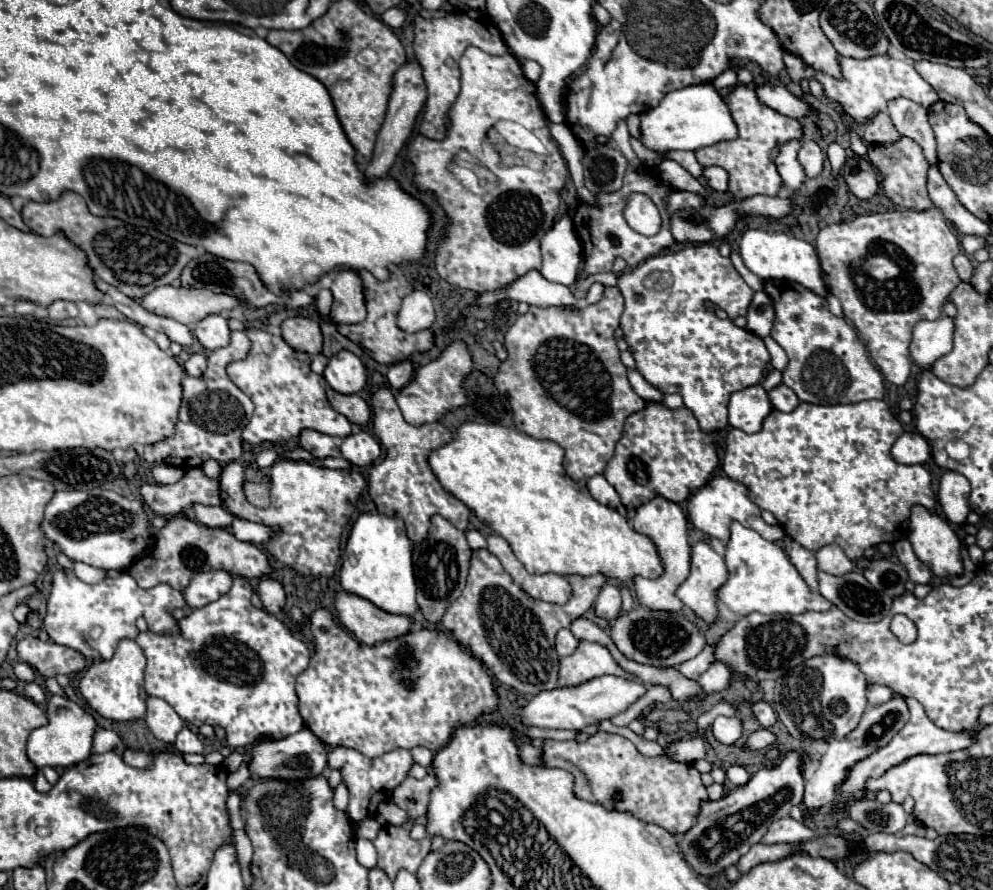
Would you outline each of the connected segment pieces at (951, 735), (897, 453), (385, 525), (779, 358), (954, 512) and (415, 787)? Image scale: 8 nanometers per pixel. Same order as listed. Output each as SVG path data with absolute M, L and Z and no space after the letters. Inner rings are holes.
M907 698L907 704L909 704L909 712L911 712L909 724L903 726L903 728L893 736L893 740L891 740L887 746L875 750L871 756L855 762L855 764L847 770L847 778L837 786L837 804L835 804L835 808L833 808L835 812L843 812L843 810L849 806L849 802L865 798L865 796L867 796L865 782L867 782L869 778L879 778L879 776L883 776L889 768L899 766L899 764L903 764L905 760L913 758L913 756L917 756L917 754L945 754L945 752L965 750L965 748L969 748L971 744L975 744L975 736L977 736L975 730L959 730L959 732L943 730L943 728L935 726L935 724L927 718L923 706L921 706L915 698Z
M905 432L895 440L891 454L899 464L923 464L931 456L931 448L921 434Z
M361 514L351 528L339 576L341 588L345 592L361 596L389 614L413 616L419 610L415 600L417 580L411 560L411 542L405 536L401 518L389 518L383 514Z
M767 336L767 338L763 338L763 342L765 342L765 346L767 346L767 350L769 350L769 356L771 356L771 366L773 368L777 368L777 370L783 370L785 366L787 366L787 354L785 354L785 350L771 338L771 336Z
M947 470L941 476L939 484L939 504L947 516L949 522L953 524L963 524L971 512L969 508L969 482L961 474L955 474Z
M427 774L421 780L415 780L407 776L393 792L393 802L407 812L411 820L421 820L427 816L429 808L429 794L437 786L437 778L433 774Z

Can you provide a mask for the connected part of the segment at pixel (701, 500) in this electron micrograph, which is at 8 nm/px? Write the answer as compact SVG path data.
M717 476L713 480L707 482L707 486L699 488L689 504L687 504L687 512L689 512L689 520L695 528L699 528L701 532L705 532L707 536L711 538L719 538L719 540L727 540L729 538L729 526L733 520L741 522L743 526L747 528L753 528L755 532L759 532L765 540L771 540L771 542L777 542L777 540L783 540L785 532L779 528L779 526L769 526L763 522L761 518L761 510L747 498L747 488L727 476Z

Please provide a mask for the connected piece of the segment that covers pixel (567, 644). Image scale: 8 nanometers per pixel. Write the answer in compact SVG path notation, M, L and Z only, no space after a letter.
M563 628L557 632L557 642L555 642L555 650L559 656L569 656L575 652L575 648L579 646L579 640L571 634L569 628Z

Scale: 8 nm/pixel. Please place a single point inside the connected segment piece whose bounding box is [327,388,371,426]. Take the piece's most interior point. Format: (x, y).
(353, 407)

